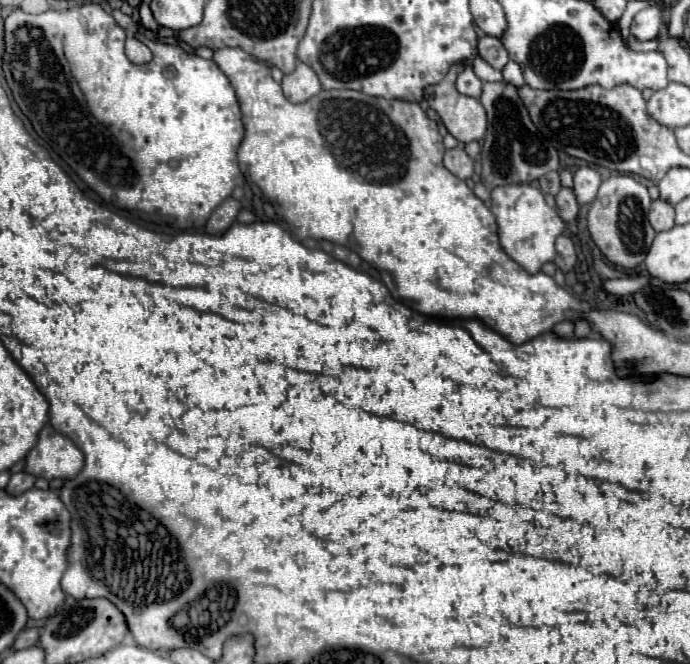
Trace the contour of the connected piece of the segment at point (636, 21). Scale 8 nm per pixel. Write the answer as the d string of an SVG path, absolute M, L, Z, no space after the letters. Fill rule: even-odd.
M649 6L649 8L643 8L633 18L631 34L637 40L651 40L651 38L657 36L659 26L661 26L661 8L659 6Z

